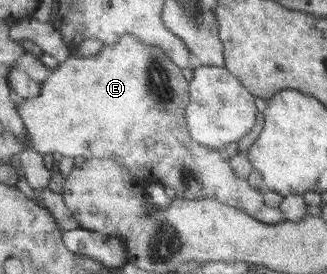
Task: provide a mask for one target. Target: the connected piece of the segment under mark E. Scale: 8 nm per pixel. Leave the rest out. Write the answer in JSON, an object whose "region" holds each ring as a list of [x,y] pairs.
{"region":[[[123,35],[114,45],[104,45],[96,56],[71,56],[42,83],[40,97],[17,100],[29,142],[41,155],[60,153],[72,158],[115,159],[133,171],[133,176],[155,177],[166,188],[175,190],[176,197],[188,200],[215,198],[241,208],[261,223],[283,222],[284,214],[278,208],[266,205],[260,191],[249,187],[249,181],[236,175],[222,151],[193,139],[185,118],[191,96],[190,81],[183,77],[181,69],[161,47],[146,45],[132,35]]]}

